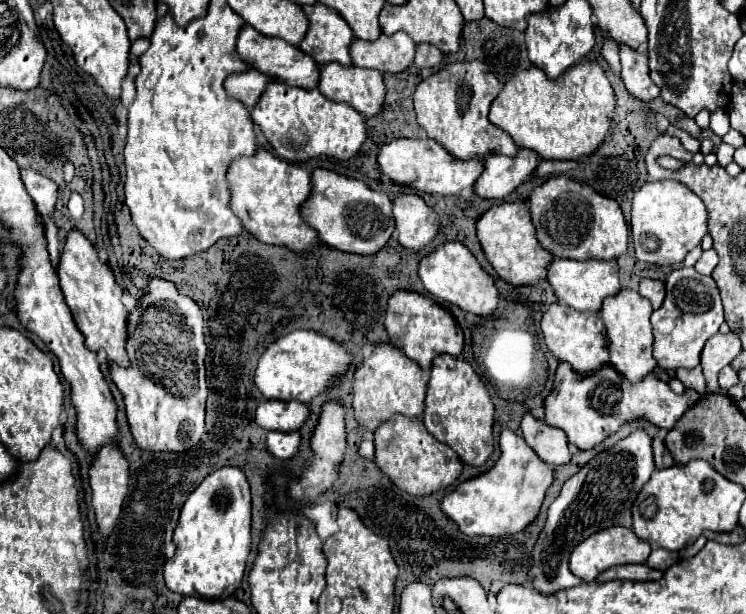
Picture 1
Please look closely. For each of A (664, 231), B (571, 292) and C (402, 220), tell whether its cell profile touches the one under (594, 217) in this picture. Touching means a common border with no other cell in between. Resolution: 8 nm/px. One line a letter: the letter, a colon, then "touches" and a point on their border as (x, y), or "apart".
A: touches (628, 228)
B: touches (585, 259)
C: apart

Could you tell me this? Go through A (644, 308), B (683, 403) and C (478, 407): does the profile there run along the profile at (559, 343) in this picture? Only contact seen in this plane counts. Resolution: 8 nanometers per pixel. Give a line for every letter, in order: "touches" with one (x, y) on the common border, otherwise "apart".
A: touches (606, 336)
B: touches (578, 371)
C: apart

